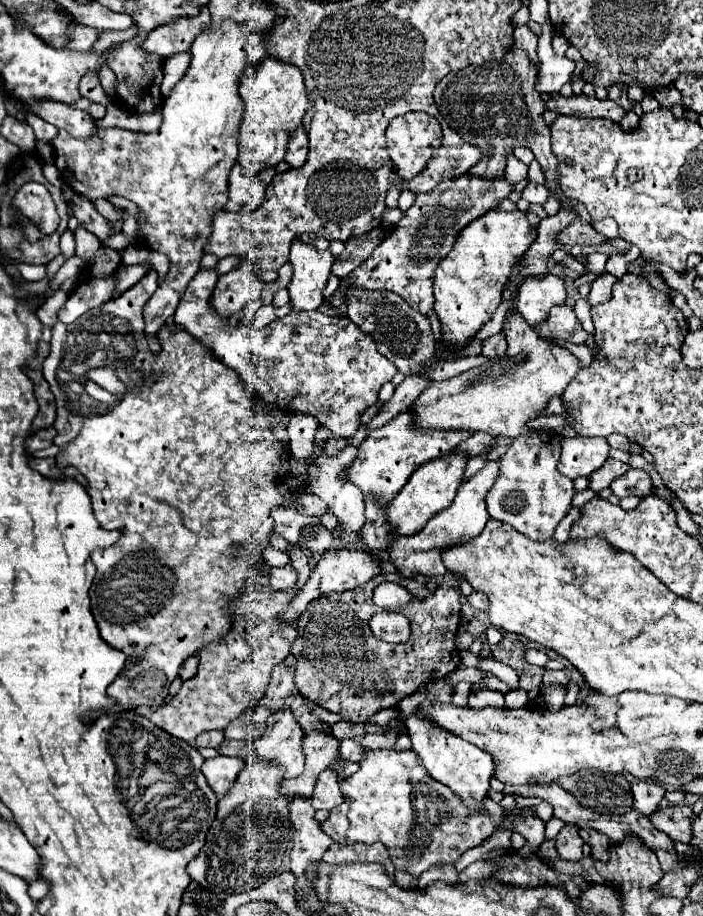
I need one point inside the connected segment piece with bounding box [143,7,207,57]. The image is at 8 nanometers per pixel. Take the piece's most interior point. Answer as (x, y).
(170, 39)

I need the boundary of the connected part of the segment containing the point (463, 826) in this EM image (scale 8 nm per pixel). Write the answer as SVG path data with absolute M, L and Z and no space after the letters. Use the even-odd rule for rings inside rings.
M367 749L359 771L341 781L341 793L345 801L329 811L329 817L325 819L321 829L335 843L341 843L341 845L351 845L351 843L371 845L377 841L383 843L389 849L393 865L401 871L407 871L411 877L419 877L423 871L427 871L431 865L439 861L455 863L467 849L477 847L487 837L491 837L495 833L495 827L503 821L503 807L489 797L483 801L483 807L485 807L483 815L477 815L475 811L469 811L467 807L463 807L461 799L453 795L449 787L429 777L429 773L425 771L415 751Z

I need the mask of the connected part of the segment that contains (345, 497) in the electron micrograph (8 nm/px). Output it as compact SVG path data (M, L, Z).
M347 445L343 447L337 457L323 457L323 455L309 455L307 463L309 463L309 477L311 477L311 489L315 495L319 495L325 503L327 503L327 513L335 515L339 521L339 529L343 531L339 535L339 541L343 545L357 545L359 541L359 533L363 529L363 517L365 517L365 505L363 505L363 493L359 491L359 487L347 483L347 477L343 475L347 465L355 459L357 455L357 447Z

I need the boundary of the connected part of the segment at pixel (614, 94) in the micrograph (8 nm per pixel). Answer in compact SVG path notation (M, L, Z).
M609 87L609 99L619 101L619 105L623 105L623 109L629 109L629 101L627 101L627 89L625 87Z

